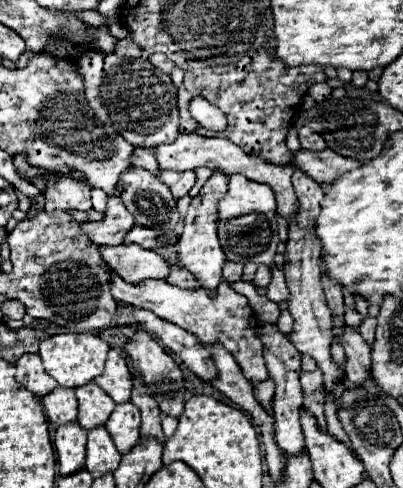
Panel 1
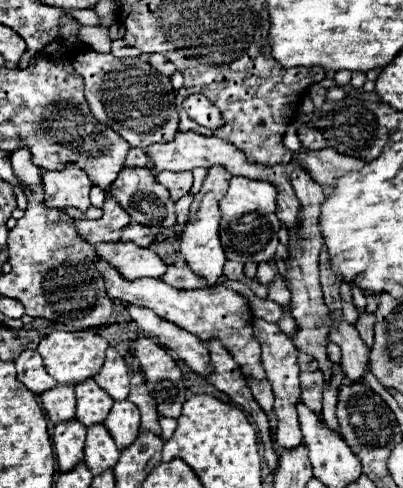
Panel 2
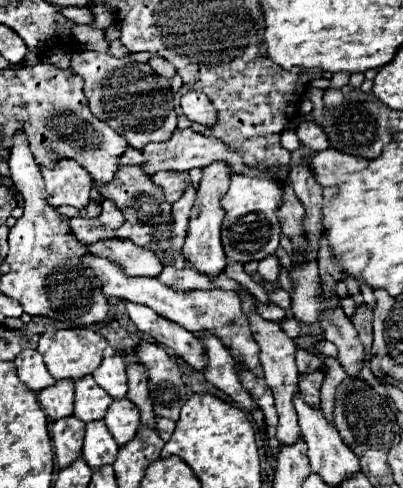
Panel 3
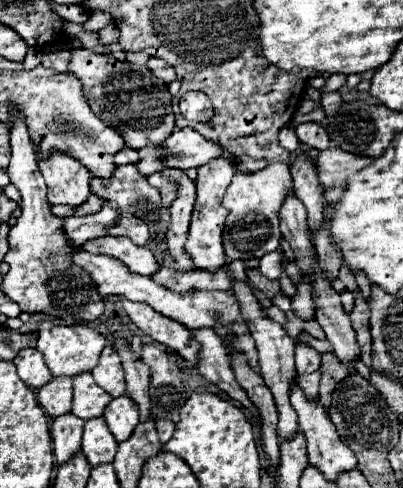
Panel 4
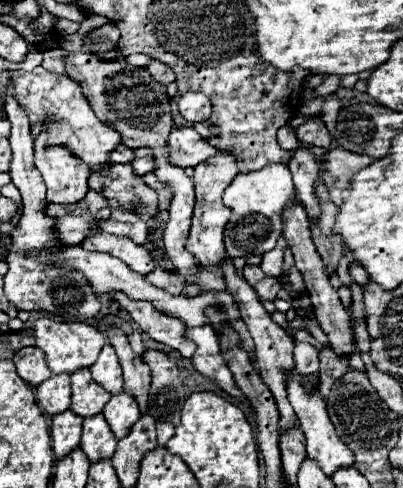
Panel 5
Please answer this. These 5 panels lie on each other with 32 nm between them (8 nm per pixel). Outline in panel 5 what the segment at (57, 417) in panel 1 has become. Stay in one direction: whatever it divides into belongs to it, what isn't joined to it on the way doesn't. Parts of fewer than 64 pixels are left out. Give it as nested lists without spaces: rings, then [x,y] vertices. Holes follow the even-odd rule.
[[[68,374],[52,376],[50,380],[42,382],[36,388],[38,404],[50,416],[56,416],[60,412],[70,410],[70,396],[72,396],[72,392],[70,392],[70,376]]]

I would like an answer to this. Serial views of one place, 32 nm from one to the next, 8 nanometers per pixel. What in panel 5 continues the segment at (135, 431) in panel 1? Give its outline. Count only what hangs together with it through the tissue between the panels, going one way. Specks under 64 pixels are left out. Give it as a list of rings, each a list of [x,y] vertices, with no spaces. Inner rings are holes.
[[[120,392],[120,394],[112,396],[110,402],[104,406],[102,414],[118,440],[128,436],[132,424],[136,424],[136,420],[140,418],[138,404],[128,392]]]

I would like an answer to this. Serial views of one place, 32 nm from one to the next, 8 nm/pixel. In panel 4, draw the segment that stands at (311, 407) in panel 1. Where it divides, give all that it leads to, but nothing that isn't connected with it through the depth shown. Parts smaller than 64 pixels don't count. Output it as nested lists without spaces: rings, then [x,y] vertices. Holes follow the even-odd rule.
[[[320,372],[302,374],[298,376],[298,386],[304,390],[308,400],[318,400],[318,386],[320,386]]]

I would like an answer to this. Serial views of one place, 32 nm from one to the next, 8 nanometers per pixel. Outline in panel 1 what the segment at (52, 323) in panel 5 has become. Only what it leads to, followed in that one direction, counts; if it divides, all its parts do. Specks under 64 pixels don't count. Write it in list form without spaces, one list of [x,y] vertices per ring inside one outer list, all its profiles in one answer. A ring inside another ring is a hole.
[[[56,334],[50,336],[48,340],[42,340],[40,344],[40,358],[44,362],[46,372],[64,388],[78,388],[84,386],[96,376],[104,372],[104,362],[110,346],[96,334]]]

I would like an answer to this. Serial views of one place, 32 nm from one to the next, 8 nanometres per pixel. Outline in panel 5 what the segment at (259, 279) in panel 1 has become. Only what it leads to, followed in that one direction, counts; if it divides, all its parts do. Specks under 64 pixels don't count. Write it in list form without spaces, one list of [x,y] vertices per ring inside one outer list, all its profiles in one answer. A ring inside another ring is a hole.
[[[280,236],[276,248],[272,252],[266,252],[262,256],[262,262],[260,262],[260,268],[266,276],[272,276],[272,278],[280,278],[282,276],[282,258],[284,258],[284,246],[286,246],[286,240],[284,236]]]

